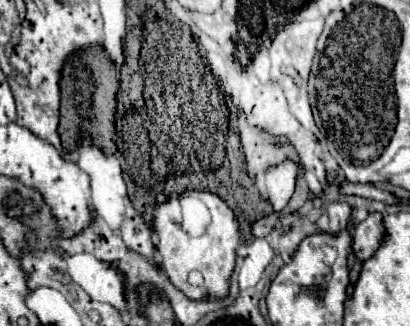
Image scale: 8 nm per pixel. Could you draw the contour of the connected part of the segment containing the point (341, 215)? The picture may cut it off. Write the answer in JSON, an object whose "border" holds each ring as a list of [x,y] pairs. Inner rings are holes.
{"border":[[[342,200],[330,202],[326,210],[328,210],[328,216],[330,216],[330,234],[340,232],[340,230],[346,226],[346,222],[348,222],[348,218],[350,218],[350,214],[352,214],[350,204],[346,204],[346,202],[342,202]]]}

